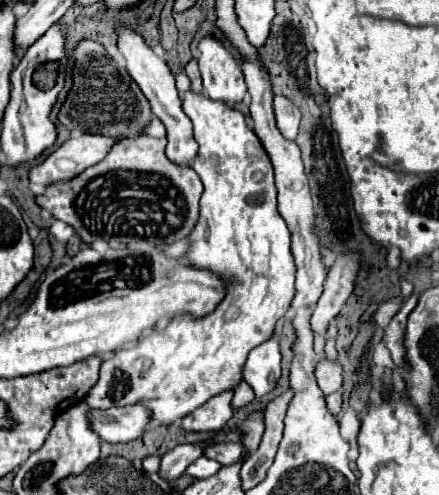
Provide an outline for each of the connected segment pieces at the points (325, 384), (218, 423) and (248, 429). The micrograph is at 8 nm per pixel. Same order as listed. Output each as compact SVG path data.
M328 356L322 360L316 360L314 376L324 394L330 394L342 388L342 364L338 360L332 362L328 360Z
M232 392L210 398L210 402L206 402L206 406L200 406L198 410L194 410L194 414L188 414L186 418L182 418L180 428L184 432L220 430L232 418L230 400L232 400Z
M254 414L252 418L246 420L246 424L242 426L242 432L246 434L242 444L246 446L248 452L254 452L260 444L260 438L262 438L262 432L264 432L264 424L262 424L262 414Z

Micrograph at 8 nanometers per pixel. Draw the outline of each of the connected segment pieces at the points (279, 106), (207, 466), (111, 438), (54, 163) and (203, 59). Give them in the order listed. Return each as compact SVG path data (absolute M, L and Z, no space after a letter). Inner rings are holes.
M274 96L274 114L278 130L284 138L294 140L298 134L298 122L300 122L300 110L284 96Z
M202 456L202 458L198 458L196 462L192 462L192 466L188 466L186 472L188 472L190 476L194 476L194 478L210 478L210 476L218 474L220 468L222 468L220 462Z
M136 404L126 408L90 410L90 428L104 442L128 442L138 438L150 424L150 412Z
M82 134L80 138L70 138L62 146L58 146L44 162L34 166L28 172L30 182L48 186L60 180L70 180L88 166L100 162L108 152L110 146L118 142L118 138L106 136L92 136Z
M204 36L198 42L198 66L204 80L204 94L212 100L242 102L246 96L246 82L240 64L232 52L214 36Z

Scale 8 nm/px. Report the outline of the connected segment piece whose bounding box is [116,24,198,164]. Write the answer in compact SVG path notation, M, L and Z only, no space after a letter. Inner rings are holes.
M118 24L116 34L118 34L118 42L116 42L118 52L124 56L130 76L136 80L136 84L140 86L144 96L150 98L152 112L162 120L162 124L168 130L168 146L166 146L168 158L176 164L188 164L198 154L198 144L192 136L192 122L182 112L182 100L178 96L176 84L174 84L174 74L170 72L166 62L152 52L152 48L144 42L144 38L138 32L134 32L132 28L128 28L124 24Z

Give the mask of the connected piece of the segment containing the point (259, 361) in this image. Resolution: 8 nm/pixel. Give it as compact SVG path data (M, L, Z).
M278 336L270 338L268 342L250 352L250 358L244 366L244 380L250 384L256 398L262 398L276 388L282 370L280 360L282 354L278 348Z

